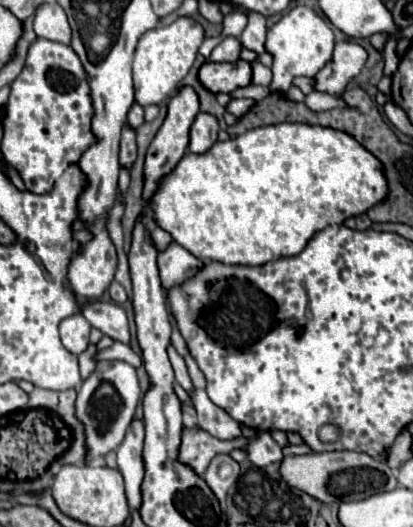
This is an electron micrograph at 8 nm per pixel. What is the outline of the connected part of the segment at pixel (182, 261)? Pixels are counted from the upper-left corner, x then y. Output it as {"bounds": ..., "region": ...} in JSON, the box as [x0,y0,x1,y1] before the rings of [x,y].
{"bounds":[158,244,202,290],"region":[[[170,244],[166,252],[158,254],[158,268],[160,268],[160,280],[164,290],[168,290],[168,286],[176,286],[176,282],[184,282],[184,278],[190,278],[192,274],[196,274],[196,270],[200,270],[202,262],[188,254],[188,250],[184,250],[178,244]]]}

